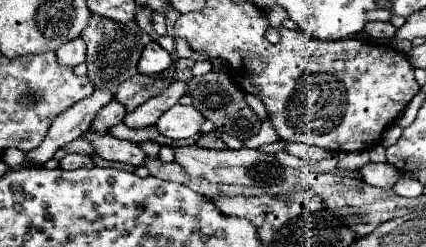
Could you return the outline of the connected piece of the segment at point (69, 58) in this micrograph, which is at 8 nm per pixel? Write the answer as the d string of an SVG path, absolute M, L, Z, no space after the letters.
M77 38L75 42L63 44L55 54L57 54L57 62L59 64L75 68L81 62L85 62L85 42L81 38Z

